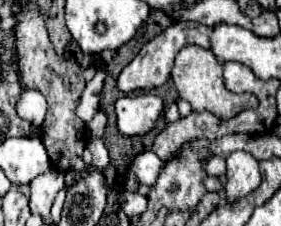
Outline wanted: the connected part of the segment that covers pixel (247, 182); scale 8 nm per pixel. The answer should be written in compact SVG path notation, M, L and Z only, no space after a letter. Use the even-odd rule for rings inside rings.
M233 151L227 157L227 183L225 183L225 195L227 203L235 203L239 199L245 199L249 193L253 193L261 183L261 173L257 159L245 151Z

